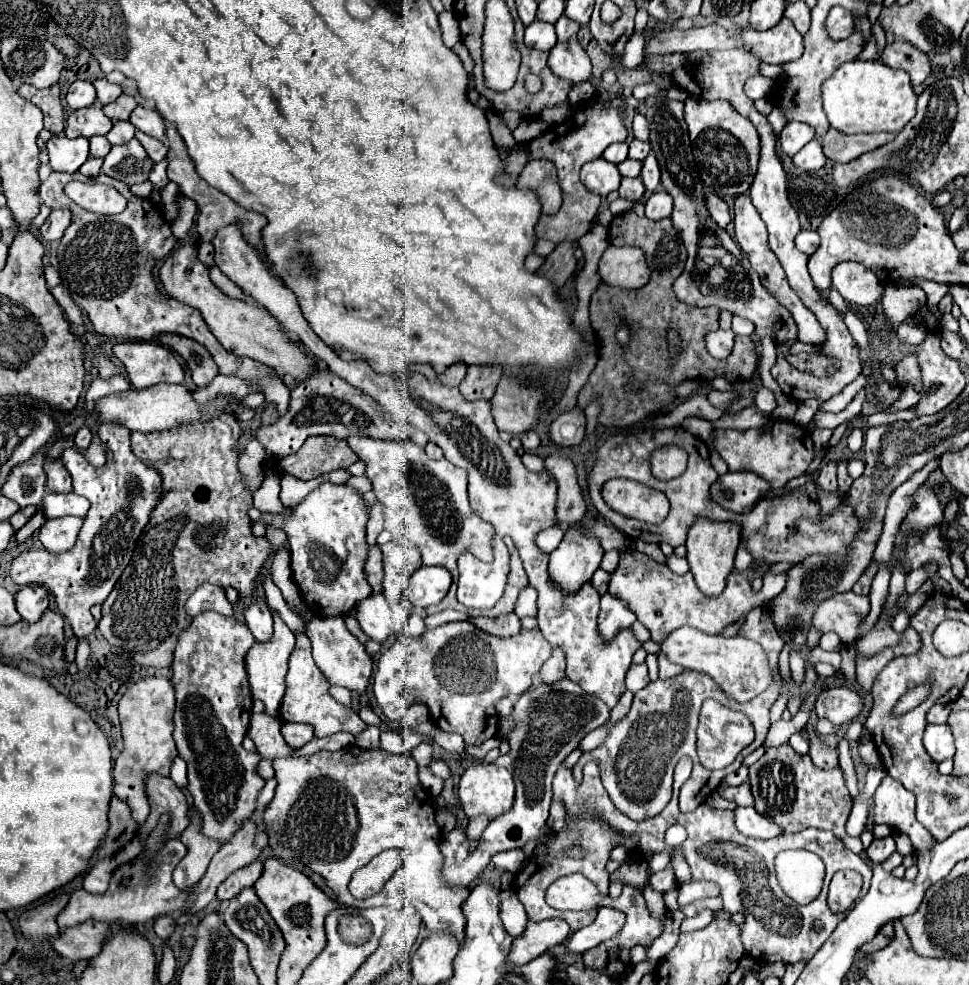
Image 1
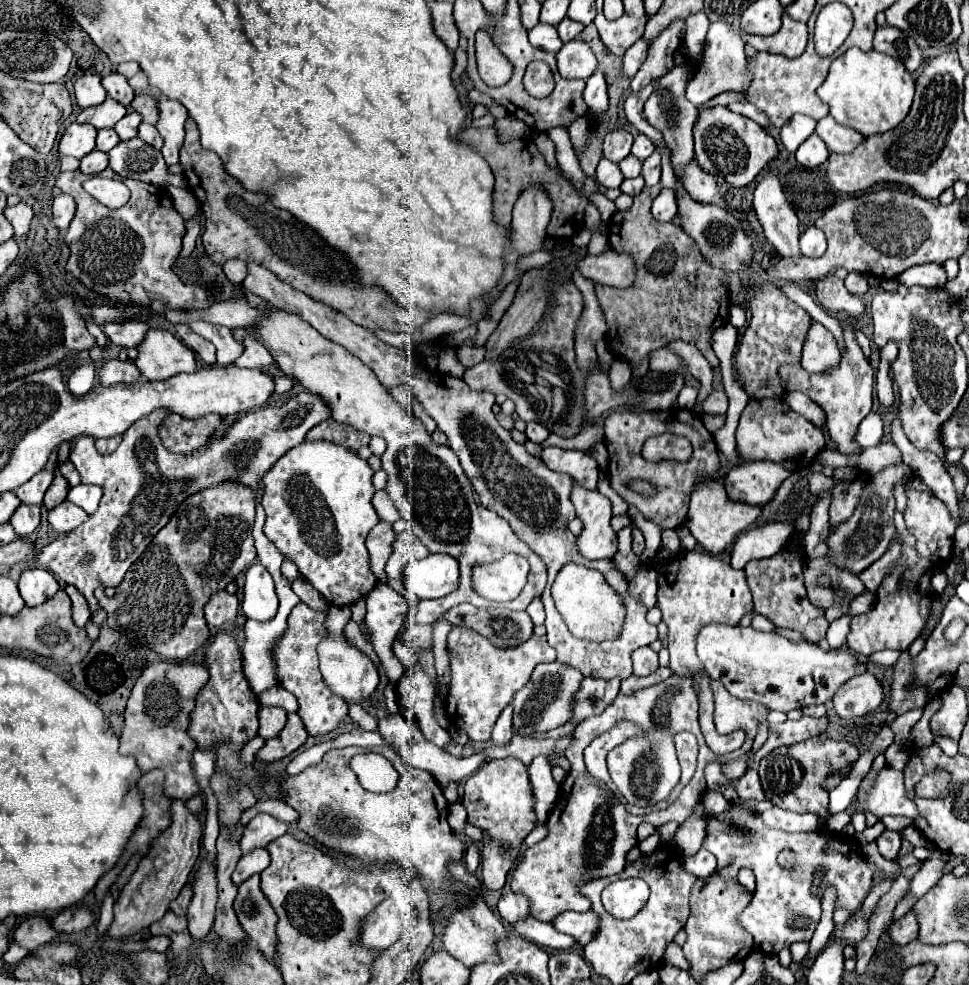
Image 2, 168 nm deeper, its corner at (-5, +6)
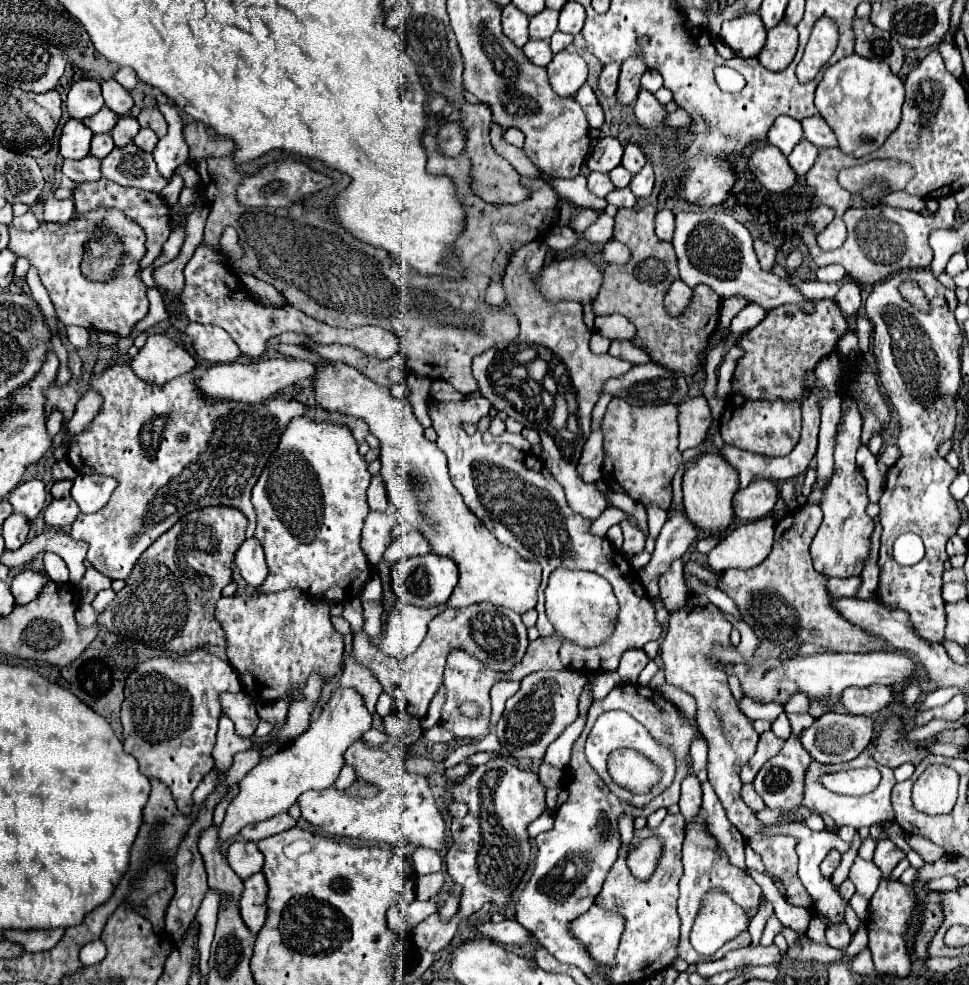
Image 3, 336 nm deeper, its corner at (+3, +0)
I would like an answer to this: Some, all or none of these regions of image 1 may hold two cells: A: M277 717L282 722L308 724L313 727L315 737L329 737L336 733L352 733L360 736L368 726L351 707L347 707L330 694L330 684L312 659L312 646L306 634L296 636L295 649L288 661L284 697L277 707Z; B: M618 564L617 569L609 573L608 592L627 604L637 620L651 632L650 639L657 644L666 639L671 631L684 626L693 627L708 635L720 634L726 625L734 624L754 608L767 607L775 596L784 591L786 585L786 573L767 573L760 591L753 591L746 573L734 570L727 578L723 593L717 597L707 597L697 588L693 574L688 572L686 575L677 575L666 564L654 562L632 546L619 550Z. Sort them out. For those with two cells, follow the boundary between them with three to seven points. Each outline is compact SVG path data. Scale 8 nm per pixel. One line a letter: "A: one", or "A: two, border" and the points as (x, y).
A: one
B: one

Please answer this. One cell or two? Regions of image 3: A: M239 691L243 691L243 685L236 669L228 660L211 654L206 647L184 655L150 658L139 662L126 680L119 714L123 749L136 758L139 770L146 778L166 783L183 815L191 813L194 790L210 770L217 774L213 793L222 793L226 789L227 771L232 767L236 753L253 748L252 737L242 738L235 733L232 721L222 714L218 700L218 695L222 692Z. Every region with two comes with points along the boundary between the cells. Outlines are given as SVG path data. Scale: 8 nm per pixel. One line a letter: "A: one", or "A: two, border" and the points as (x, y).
A: two, border (222, 714), (218, 719), (216, 741), (211, 752), (212, 769)

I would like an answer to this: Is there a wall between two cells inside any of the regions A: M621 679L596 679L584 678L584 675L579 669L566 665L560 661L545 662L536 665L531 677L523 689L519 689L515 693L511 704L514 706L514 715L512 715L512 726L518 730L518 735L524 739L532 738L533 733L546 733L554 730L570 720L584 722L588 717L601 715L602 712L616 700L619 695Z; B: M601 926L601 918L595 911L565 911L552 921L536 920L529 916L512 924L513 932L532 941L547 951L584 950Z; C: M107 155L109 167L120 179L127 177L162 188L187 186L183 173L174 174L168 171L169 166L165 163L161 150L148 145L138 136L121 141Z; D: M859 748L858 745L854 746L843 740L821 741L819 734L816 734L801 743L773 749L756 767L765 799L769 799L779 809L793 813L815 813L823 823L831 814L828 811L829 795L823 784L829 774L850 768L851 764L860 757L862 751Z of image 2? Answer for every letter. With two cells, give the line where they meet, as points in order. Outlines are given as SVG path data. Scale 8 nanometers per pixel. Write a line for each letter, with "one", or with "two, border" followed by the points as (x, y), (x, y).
A: two, border (584, 678), (572, 700), (571, 719)
B: two, border (551, 923), (560, 932), (571, 936), (577, 946)
C: one
D: one

